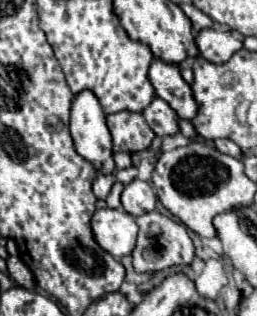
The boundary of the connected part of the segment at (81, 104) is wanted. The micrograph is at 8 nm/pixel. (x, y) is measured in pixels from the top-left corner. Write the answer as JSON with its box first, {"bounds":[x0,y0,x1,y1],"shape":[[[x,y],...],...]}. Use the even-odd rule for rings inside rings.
{"bounds":[70,90,114,174],"shape":[[[90,90],[74,96],[70,108],[70,134],[78,154],[94,164],[98,174],[114,172],[112,138],[106,126],[106,114]]]}

